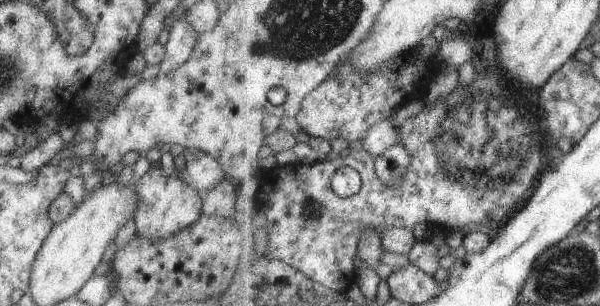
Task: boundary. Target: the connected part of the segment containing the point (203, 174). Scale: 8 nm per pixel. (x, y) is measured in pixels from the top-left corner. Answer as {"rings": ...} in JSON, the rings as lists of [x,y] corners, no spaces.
{"rings":[[[184,149],[182,158],[184,158],[184,167],[177,175],[187,185],[201,193],[213,189],[216,184],[226,178],[218,162],[201,150]]]}

